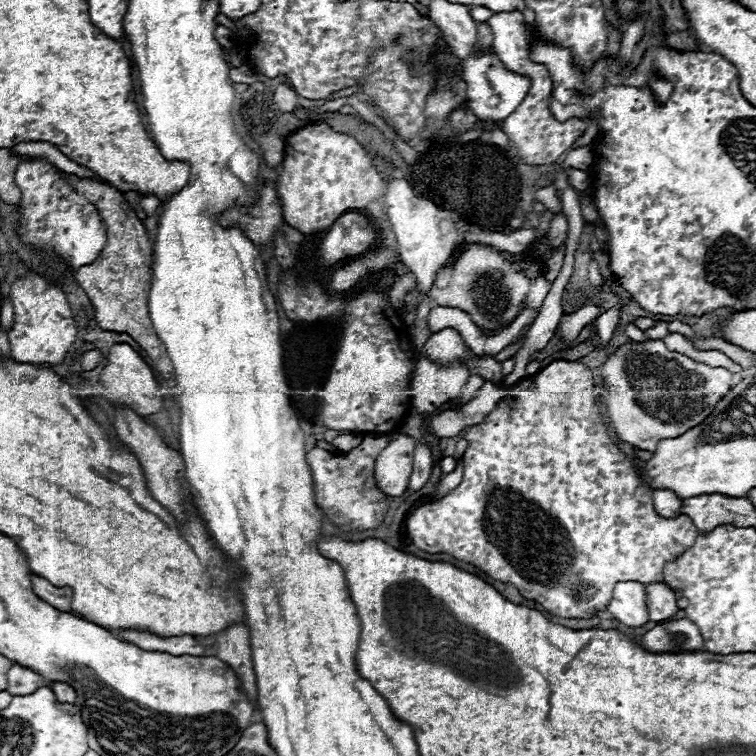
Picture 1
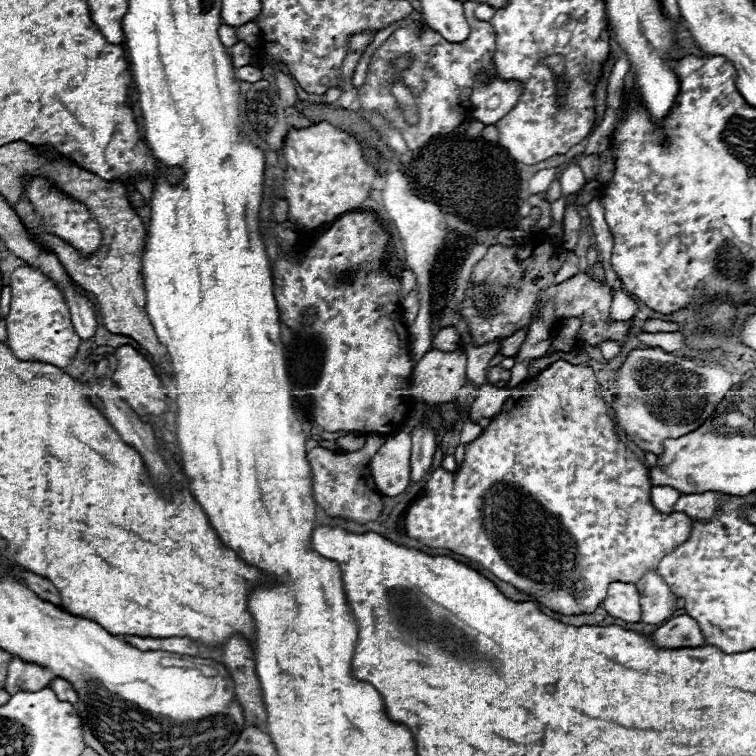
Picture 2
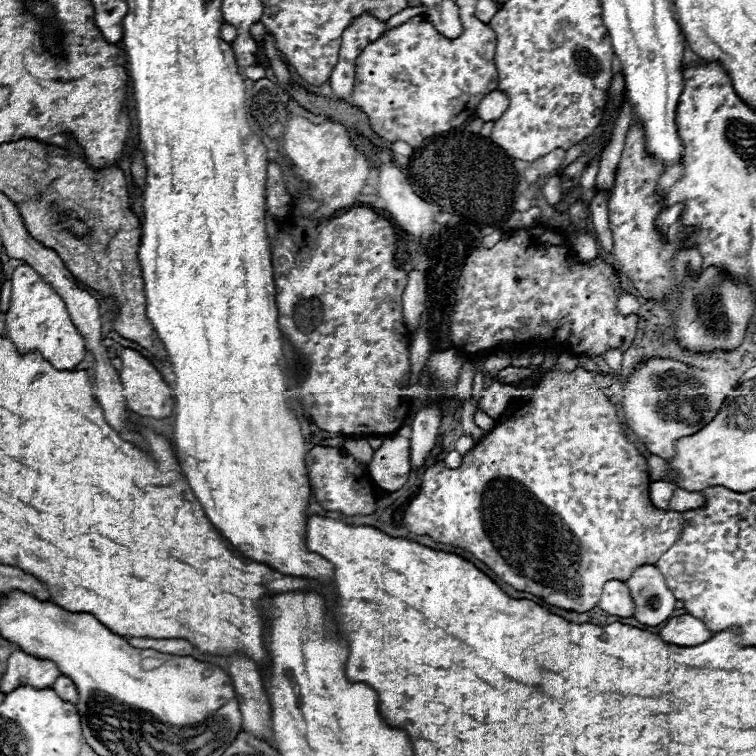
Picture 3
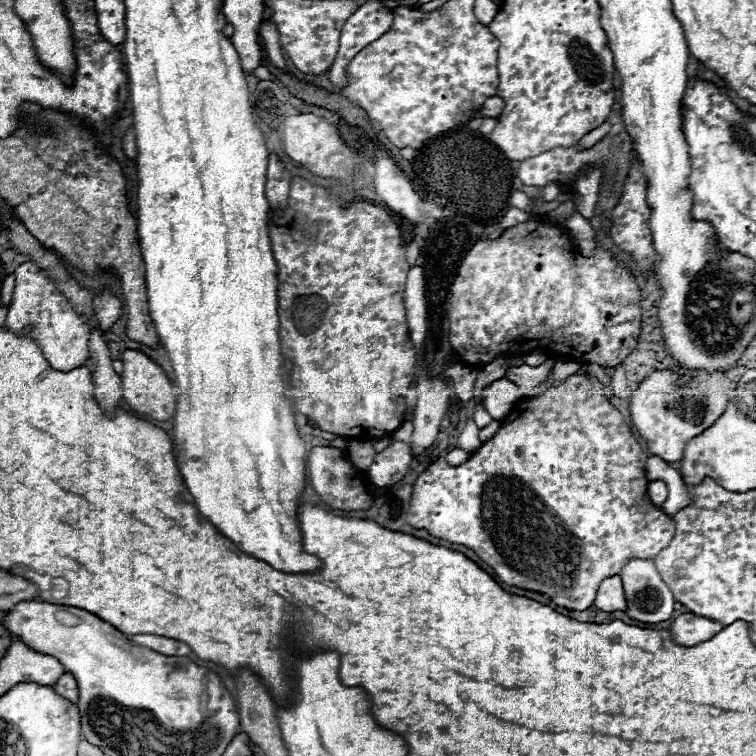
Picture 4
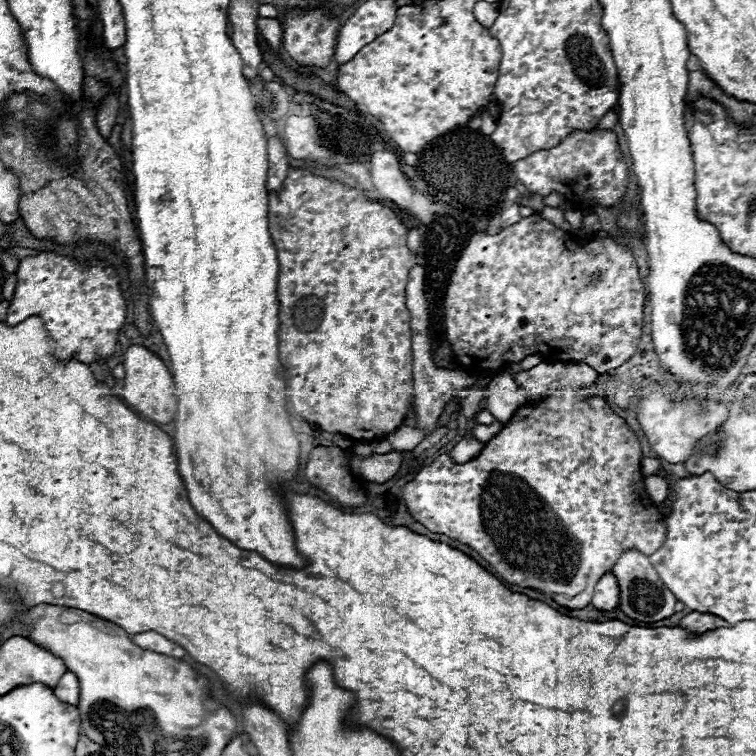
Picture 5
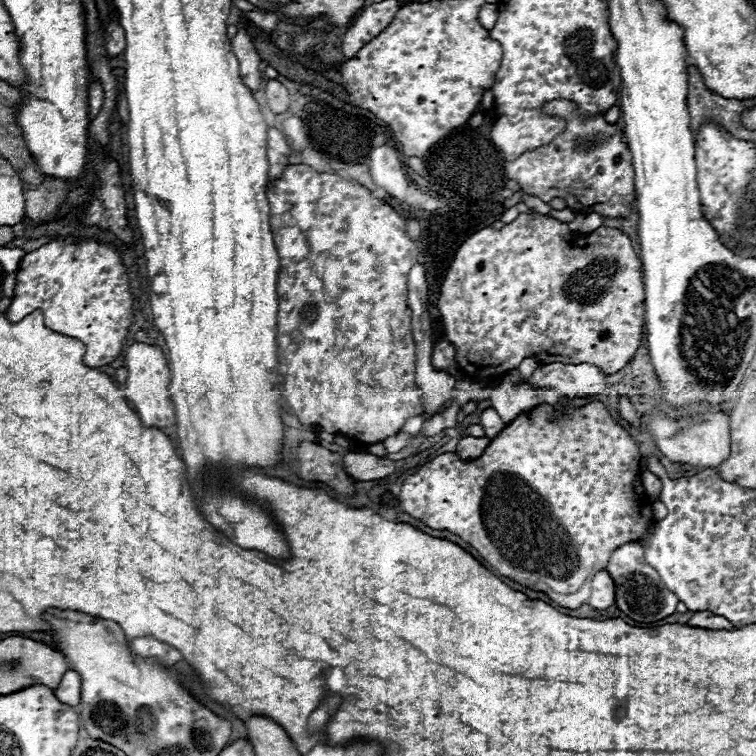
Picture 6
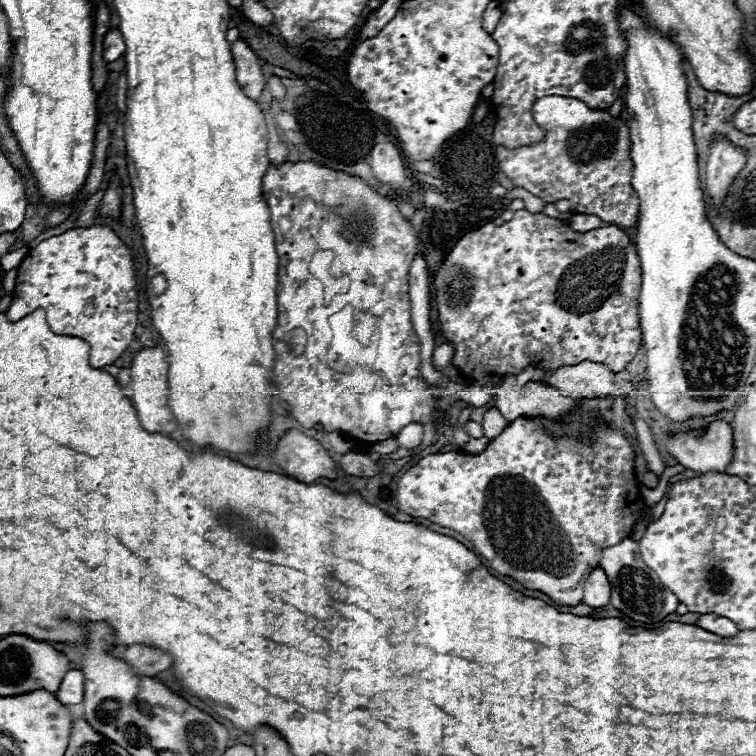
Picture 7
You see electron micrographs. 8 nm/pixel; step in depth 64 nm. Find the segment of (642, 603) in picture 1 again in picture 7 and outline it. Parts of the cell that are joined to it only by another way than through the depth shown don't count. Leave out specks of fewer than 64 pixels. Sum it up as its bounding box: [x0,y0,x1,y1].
[582,568,610,608]

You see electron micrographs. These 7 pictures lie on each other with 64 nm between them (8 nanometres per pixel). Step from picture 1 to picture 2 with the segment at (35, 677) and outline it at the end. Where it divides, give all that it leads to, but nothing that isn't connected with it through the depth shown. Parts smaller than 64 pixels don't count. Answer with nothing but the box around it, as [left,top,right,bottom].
[4,656,54,694]

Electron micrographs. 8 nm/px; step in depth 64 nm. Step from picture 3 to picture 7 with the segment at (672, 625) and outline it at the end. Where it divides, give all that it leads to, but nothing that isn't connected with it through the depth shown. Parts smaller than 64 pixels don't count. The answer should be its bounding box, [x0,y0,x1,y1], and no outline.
[698,614,740,638]

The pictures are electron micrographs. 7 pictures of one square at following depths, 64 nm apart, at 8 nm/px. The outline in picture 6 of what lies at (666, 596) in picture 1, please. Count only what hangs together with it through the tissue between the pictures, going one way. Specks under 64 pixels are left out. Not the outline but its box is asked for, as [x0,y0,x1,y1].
[606,542,678,622]

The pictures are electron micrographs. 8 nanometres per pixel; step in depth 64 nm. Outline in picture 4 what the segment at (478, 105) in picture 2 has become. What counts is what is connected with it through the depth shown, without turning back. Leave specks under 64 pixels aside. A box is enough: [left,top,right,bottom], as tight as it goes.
[480,96,504,118]

